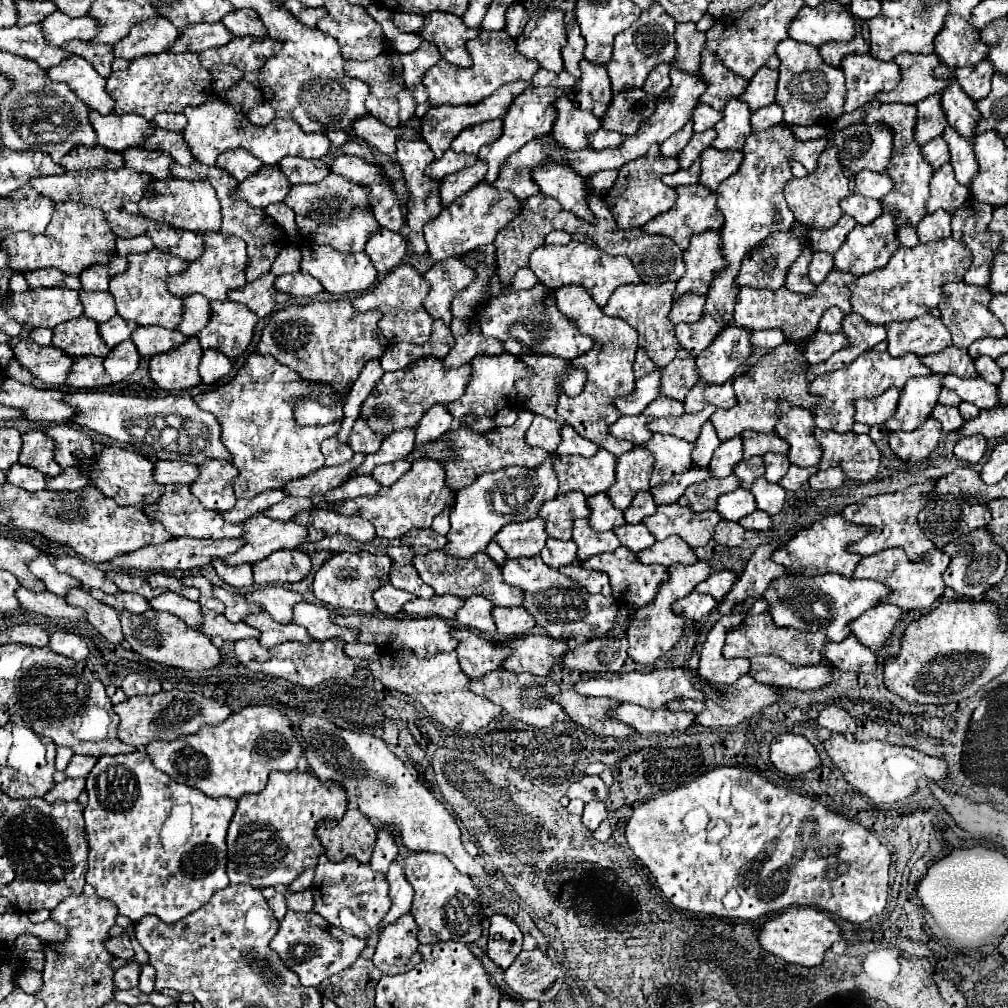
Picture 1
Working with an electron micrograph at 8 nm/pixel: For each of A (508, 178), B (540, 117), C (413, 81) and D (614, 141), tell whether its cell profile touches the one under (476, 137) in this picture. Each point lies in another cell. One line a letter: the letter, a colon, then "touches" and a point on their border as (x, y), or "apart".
A: apart
B: touches (493, 140)
C: apart
D: apart

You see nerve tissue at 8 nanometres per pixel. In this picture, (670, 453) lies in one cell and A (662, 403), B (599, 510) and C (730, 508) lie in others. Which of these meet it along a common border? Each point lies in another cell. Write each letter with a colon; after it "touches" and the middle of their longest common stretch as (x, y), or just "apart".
A: apart
B: apart
C: apart

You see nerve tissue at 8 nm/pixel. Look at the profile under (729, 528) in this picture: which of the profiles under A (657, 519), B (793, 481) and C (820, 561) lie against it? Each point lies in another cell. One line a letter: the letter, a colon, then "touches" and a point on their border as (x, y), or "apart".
A: touches (714, 528)
B: apart
C: apart

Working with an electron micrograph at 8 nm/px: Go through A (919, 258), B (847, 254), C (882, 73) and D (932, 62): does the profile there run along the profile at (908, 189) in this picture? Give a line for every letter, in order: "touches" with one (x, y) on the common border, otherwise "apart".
A: apart
B: touches (892, 216)
C: touches (861, 106)
D: touches (895, 102)

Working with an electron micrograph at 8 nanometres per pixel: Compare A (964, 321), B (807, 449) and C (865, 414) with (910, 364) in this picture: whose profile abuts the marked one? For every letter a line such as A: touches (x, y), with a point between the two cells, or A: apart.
A: apart
B: touches (814, 419)
C: touches (871, 398)

